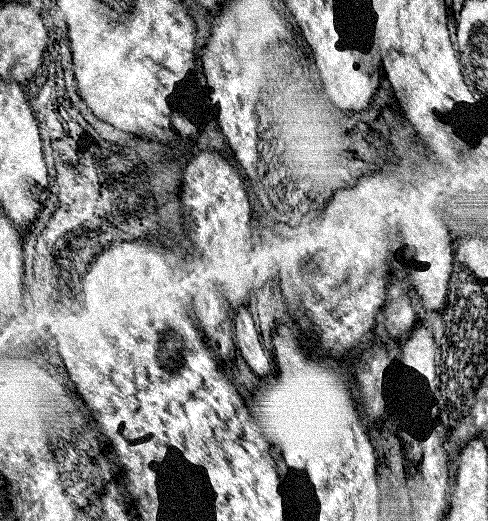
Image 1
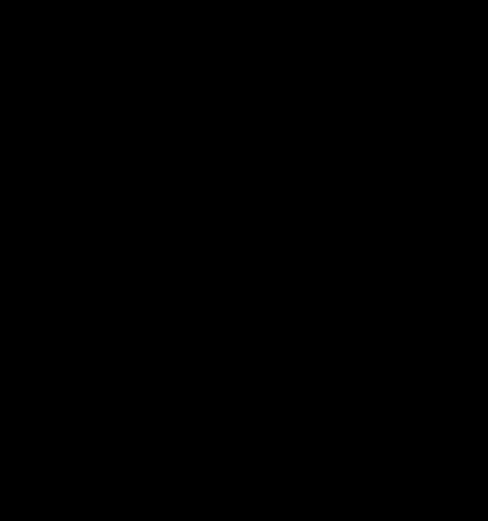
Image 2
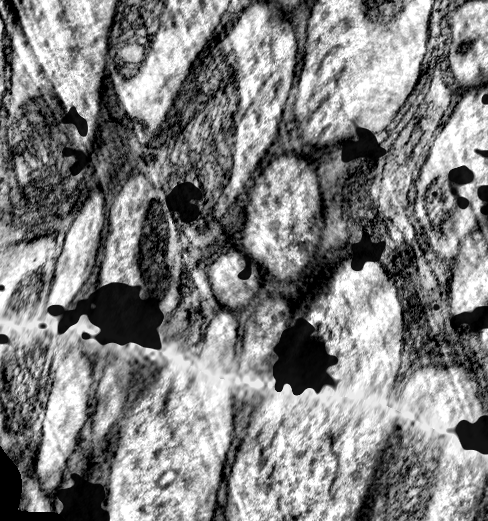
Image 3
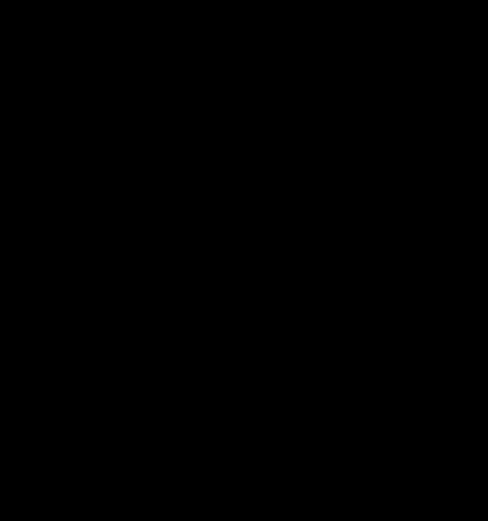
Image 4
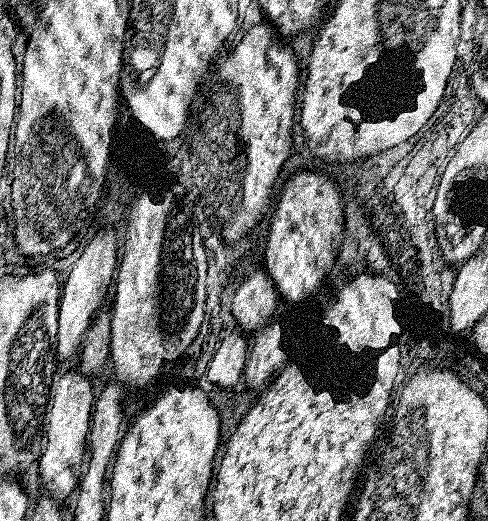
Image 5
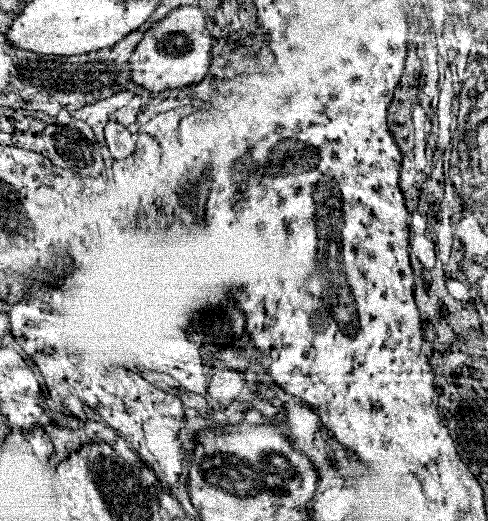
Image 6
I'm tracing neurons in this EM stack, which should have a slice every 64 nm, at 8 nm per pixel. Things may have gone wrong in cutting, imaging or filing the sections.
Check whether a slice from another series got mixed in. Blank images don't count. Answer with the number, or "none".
6

